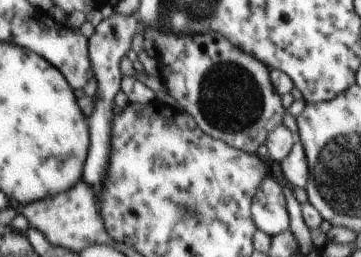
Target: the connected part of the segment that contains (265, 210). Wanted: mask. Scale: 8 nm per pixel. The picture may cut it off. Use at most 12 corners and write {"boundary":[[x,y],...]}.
{"boundary":[[269,175],[252,198],[254,225],[272,237],[290,225],[282,188]]}

